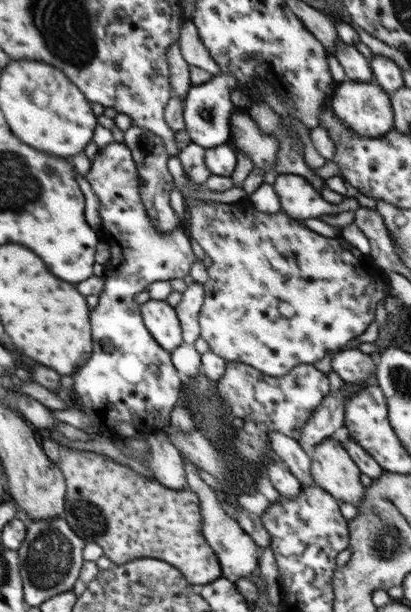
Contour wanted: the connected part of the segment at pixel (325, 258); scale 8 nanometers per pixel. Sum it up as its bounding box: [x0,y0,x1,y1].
[184,196,384,377]

